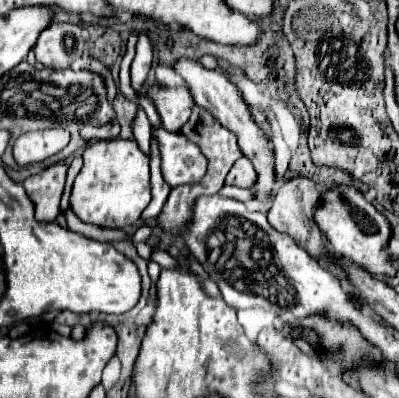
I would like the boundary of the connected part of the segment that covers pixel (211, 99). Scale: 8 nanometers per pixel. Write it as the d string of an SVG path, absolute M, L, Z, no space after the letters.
M185 56L179 58L173 64L173 68L185 80L185 84L189 86L189 90L193 94L193 100L197 104L201 104L201 108L213 112L217 116L217 120L221 120L221 124L225 124L225 128L229 128L231 132L237 132L241 150L247 154L247 158L253 162L253 166L255 166L255 170L259 174L259 180L253 186L253 190L257 192L257 200L261 204L267 204L269 196L271 196L271 188L275 184L275 172L273 172L273 158L275 156L273 156L273 148L271 148L269 140L265 138L265 134L257 126L255 116L251 114L251 110L245 104L243 96L237 92L237 88L219 70L207 70L207 68L203 68L199 62L195 62L191 58L185 58Z

